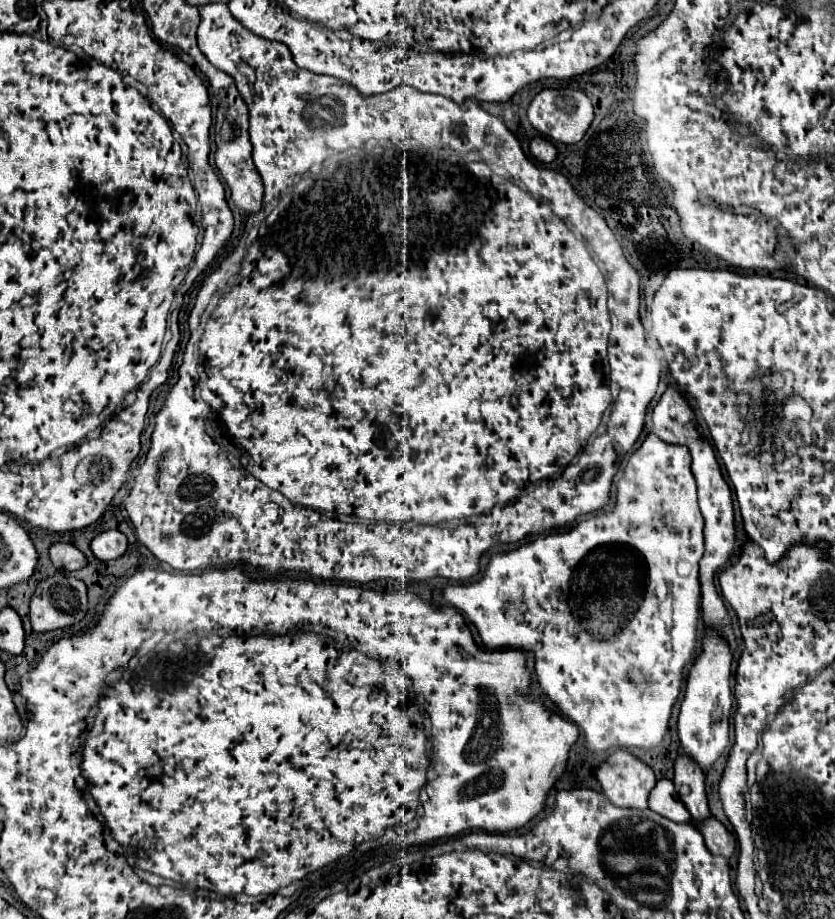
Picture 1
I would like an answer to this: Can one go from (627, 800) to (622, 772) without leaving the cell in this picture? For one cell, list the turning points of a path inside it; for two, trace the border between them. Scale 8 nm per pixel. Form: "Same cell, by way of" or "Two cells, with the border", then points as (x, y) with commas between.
Same cell, by way of (628, 784)

